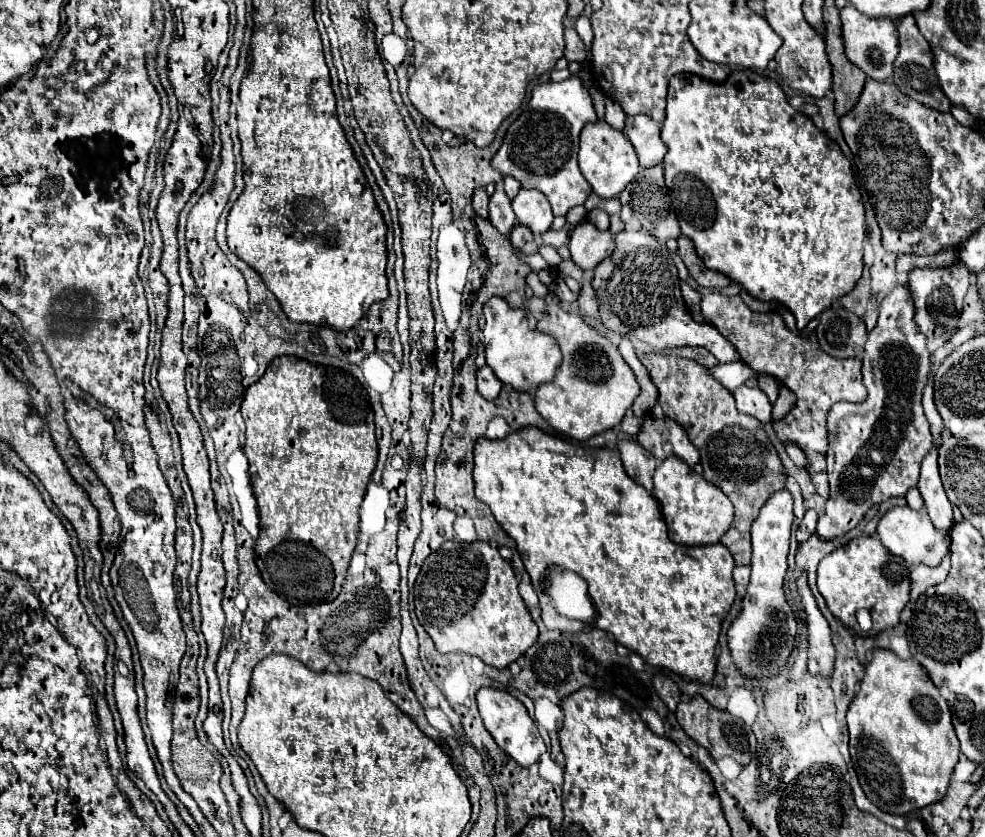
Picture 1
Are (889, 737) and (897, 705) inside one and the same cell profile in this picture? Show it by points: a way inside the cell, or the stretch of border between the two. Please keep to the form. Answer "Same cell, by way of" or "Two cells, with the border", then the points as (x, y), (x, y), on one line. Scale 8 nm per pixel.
Same cell, by way of (894, 721)

